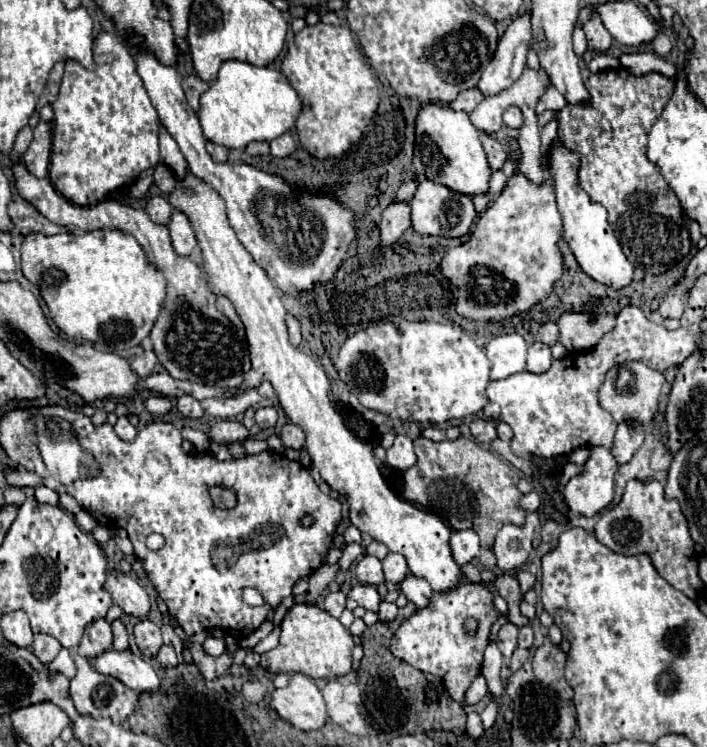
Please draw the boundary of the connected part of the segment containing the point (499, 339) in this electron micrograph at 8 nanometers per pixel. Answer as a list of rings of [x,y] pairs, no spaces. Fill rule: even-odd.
[[[499,334],[485,344],[485,354],[491,360],[491,380],[503,380],[525,370],[527,344],[521,334]]]

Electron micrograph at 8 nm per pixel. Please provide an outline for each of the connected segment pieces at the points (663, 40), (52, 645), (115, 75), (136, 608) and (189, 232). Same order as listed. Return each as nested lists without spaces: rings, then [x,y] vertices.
[[[665,34],[657,36],[657,40],[653,40],[653,50],[659,54],[659,56],[667,56],[671,52],[671,42]]]
[[[35,634],[33,638],[33,644],[31,644],[31,650],[35,652],[35,656],[43,662],[43,664],[49,664],[61,650],[61,644],[57,640],[53,640],[51,636],[45,636],[45,634]]]
[[[103,30],[93,42],[93,62],[95,68],[87,70],[77,60],[67,60],[59,96],[53,102],[53,141],[49,180],[59,194],[63,194],[69,202],[77,206],[99,204],[115,190],[135,184],[141,172],[161,164],[161,156],[157,150],[159,118],[141,84],[141,78],[137,76],[129,48],[115,32]]]
[[[107,570],[107,580],[105,580],[105,590],[111,594],[113,602],[131,616],[147,616],[149,612],[149,596],[145,588],[133,580],[129,574],[117,572],[117,570]]]
[[[173,212],[171,222],[169,222],[167,228],[171,232],[175,252],[183,254],[183,256],[191,256],[193,248],[197,246],[197,240],[195,240],[195,232],[191,228],[189,218],[185,214],[181,214],[181,212]]]

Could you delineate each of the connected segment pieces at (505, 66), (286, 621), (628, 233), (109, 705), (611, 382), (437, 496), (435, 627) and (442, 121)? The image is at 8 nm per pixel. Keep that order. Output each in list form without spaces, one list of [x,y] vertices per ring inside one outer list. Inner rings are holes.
[[[525,14],[507,26],[503,38],[499,40],[493,60],[489,62],[477,84],[477,90],[483,96],[491,96],[507,90],[515,80],[519,80],[527,66],[525,56],[529,44],[531,44],[529,14]]]
[[[295,604],[281,622],[279,646],[261,654],[261,666],[271,674],[301,672],[309,678],[333,680],[351,672],[351,650],[355,642],[351,632],[319,606]]]
[[[615,68],[591,74],[587,88],[591,92],[587,104],[567,104],[557,112],[559,138],[567,148],[581,152],[579,186],[593,202],[607,208],[609,224],[627,260],[645,274],[663,274],[691,250],[679,200],[657,172],[657,166],[645,156],[649,128],[669,102],[675,82],[657,72],[633,76],[627,68]]]
[[[75,650],[71,654],[73,654],[75,666],[77,666],[77,674],[71,678],[71,698],[75,702],[77,712],[89,714],[93,718],[111,718],[115,724],[121,724],[135,710],[139,694],[133,692],[131,688],[127,688],[125,684],[121,684],[117,678],[99,674],[93,668],[93,664],[89,660],[85,660],[83,656],[77,656]]]
[[[625,362],[623,366],[617,364],[607,372],[605,382],[599,388],[599,406],[607,410],[615,418],[615,422],[625,422],[627,418],[633,418],[643,424],[651,422],[659,410],[659,394],[663,384],[663,374],[645,366],[643,362]]]
[[[423,436],[415,440],[417,464],[405,472],[403,498],[427,508],[453,530],[475,530],[483,548],[493,548],[493,538],[505,524],[523,526],[525,510],[519,506],[519,476],[497,454],[481,448],[473,438],[431,442]]]
[[[461,582],[451,590],[433,592],[429,604],[425,608],[419,608],[399,626],[399,630],[391,638],[389,650],[395,658],[419,668],[425,674],[441,678],[449,696],[461,702],[465,690],[481,670],[483,650],[489,644],[489,632],[497,618],[499,612],[493,606],[493,594],[483,584]],[[469,616],[479,620],[475,634],[465,628],[465,618]]]
[[[429,104],[417,116],[415,134],[417,140],[415,140],[413,166],[417,176],[433,180],[441,186],[447,186],[453,192],[471,198],[489,192],[491,168],[487,162],[487,154],[481,146],[479,132],[473,128],[465,112],[453,112],[451,108],[439,108],[435,104]]]

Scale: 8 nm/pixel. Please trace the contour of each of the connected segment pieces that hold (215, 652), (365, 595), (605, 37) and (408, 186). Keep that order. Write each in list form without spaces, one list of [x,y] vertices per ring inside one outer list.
[[[207,638],[205,644],[203,644],[203,648],[205,648],[205,652],[207,652],[209,656],[219,656],[219,654],[225,652],[227,646],[225,646],[225,642],[219,640],[219,638]]]
[[[363,584],[353,586],[353,588],[347,592],[347,596],[353,598],[359,606],[363,606],[363,608],[367,608],[367,610],[375,610],[375,612],[377,612],[379,602],[381,602],[377,590],[375,590],[373,586],[363,586]]]
[[[593,14],[585,24],[583,24],[583,32],[587,36],[587,42],[589,42],[589,48],[591,50],[597,50],[597,52],[605,52],[613,38],[609,34],[609,30],[603,26],[599,14]]]
[[[413,180],[405,182],[405,184],[403,184],[401,188],[399,188],[399,192],[397,192],[397,198],[395,198],[395,202],[409,202],[409,200],[413,198],[415,190],[417,190],[417,184],[415,184]]]

